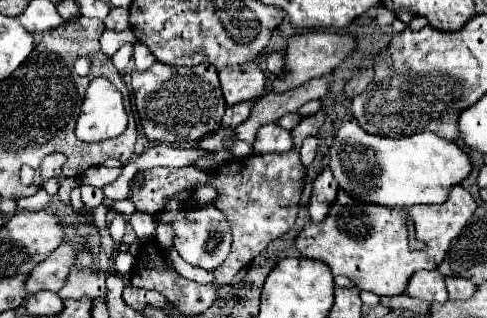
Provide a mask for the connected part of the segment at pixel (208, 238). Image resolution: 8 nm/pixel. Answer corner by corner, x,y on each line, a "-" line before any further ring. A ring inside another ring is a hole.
181,191
181,193
173,195
167,201
163,213
157,215
157,219
175,223
175,249
187,263
191,263
195,267
203,267
207,271
213,271
229,255
229,249
231,249
231,229
229,229
229,223
225,221
225,217
223,217
223,213
219,209
215,209
213,203
205,203
205,205
197,207
197,211
189,211
185,215
177,213
179,203
183,199
187,199
191,193
193,191

